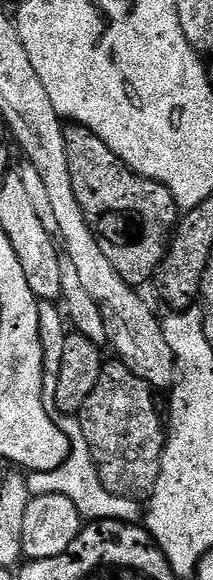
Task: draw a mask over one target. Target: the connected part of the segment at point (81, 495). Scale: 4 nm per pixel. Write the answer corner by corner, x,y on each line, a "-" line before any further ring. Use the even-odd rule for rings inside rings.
59,414
56,422
58,428
68,437
70,455
64,461
64,465
60,465
60,469
55,471
35,471
29,476
28,482
31,496
59,494
63,497
68,497
68,500
72,501
72,504
82,515
83,520
86,521
111,519
121,523
138,523
144,515
143,504
139,500
125,499
116,493
108,493
108,489
104,489
104,485
100,481
100,473
96,469
94,458
88,449
88,441
82,432
81,418

